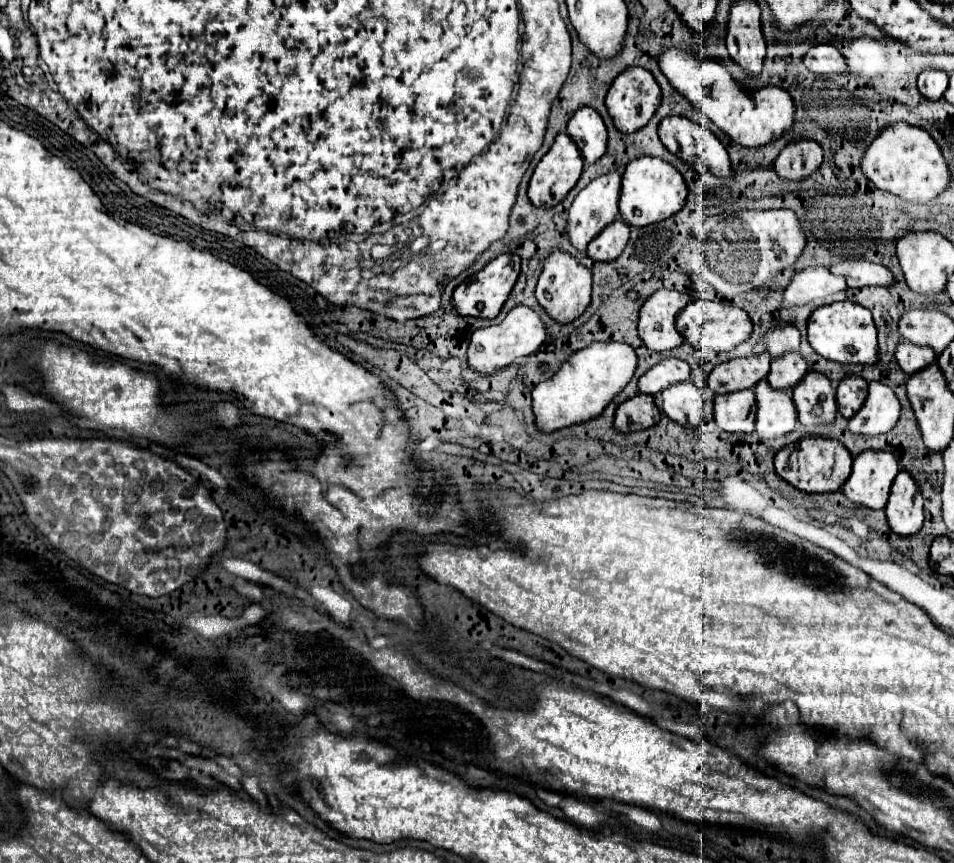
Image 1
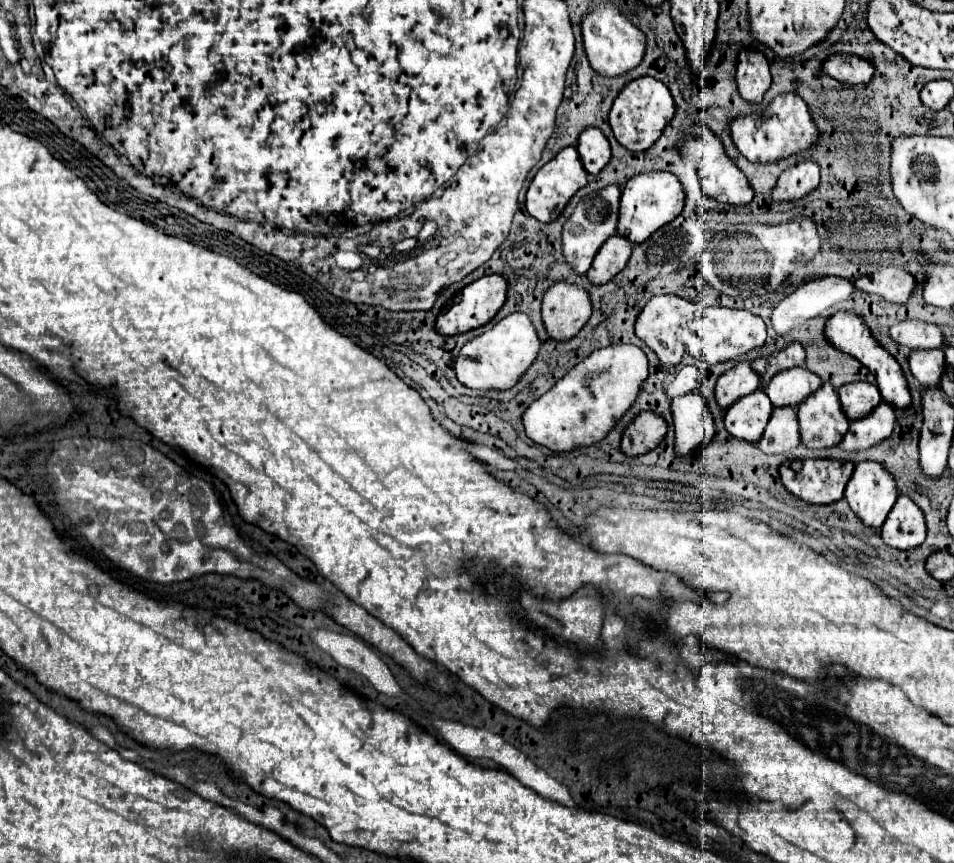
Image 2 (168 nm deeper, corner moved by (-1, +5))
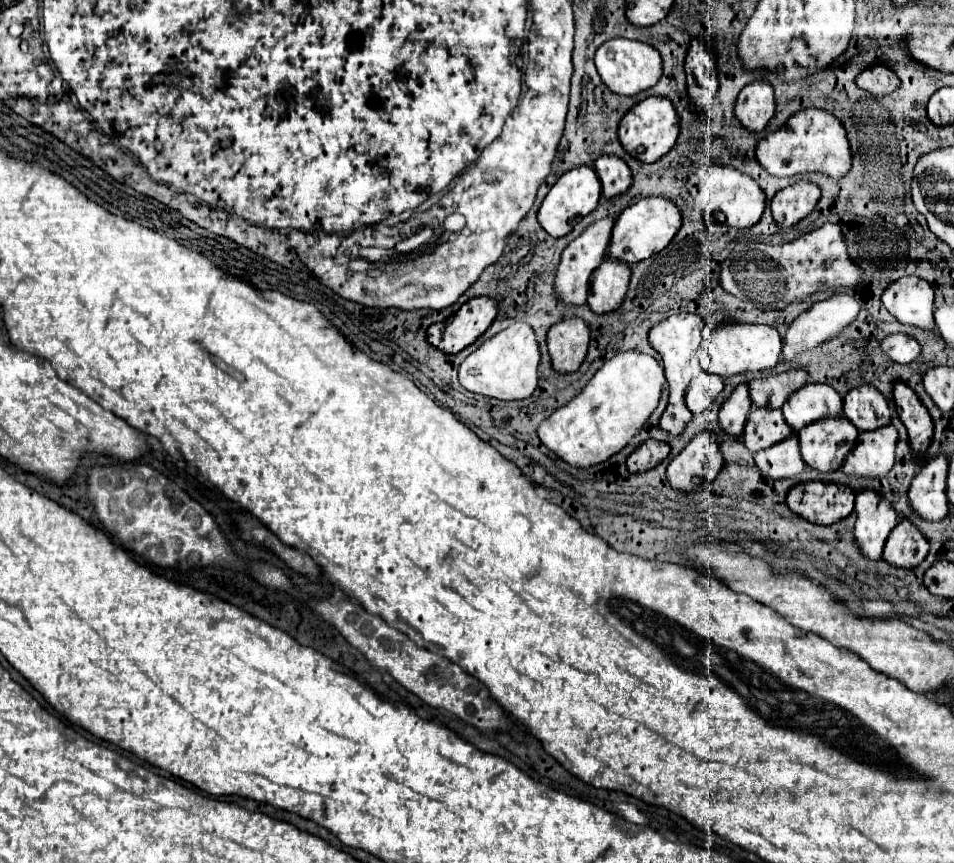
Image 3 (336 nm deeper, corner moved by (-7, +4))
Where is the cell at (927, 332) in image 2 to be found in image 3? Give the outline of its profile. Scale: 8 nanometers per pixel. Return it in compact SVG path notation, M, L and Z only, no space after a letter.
M894 333L886 335L882 341L882 351L888 359L896 363L910 363L922 353L922 345L906 333Z

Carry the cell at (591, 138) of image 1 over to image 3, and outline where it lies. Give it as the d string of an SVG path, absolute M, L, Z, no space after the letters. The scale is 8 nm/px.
M602 155L596 159L594 169L600 177L602 183L602 193L610 199L614 195L624 193L630 187L632 181L632 173L628 169L628 165L620 159L620 157L610 157L610 155Z

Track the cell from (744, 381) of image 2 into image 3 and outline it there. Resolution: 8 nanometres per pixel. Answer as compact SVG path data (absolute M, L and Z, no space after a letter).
M740 383L720 407L720 425L722 425L722 429L726 433L730 433L732 437L740 439L750 407L752 405L750 405L748 383Z

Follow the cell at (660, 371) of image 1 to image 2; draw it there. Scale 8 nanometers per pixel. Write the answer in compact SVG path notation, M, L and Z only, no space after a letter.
M682 366L680 370L676 370L674 376L670 376L664 384L664 392L668 394L668 398L676 398L676 396L684 396L690 392L698 392L700 390L700 382L702 382L702 372L698 370L698 366Z

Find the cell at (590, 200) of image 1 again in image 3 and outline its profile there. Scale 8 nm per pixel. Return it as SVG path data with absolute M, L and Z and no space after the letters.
M608 215L602 217L600 221L594 221L594 225L586 227L584 233L580 233L580 237L576 237L564 251L562 251L562 261L556 269L556 283L554 289L558 293L560 299L564 299L566 303L572 305L582 305L588 297L588 281L592 271L602 263L602 259L606 257L606 251L610 247L610 239L612 239L612 227L614 227L616 217Z

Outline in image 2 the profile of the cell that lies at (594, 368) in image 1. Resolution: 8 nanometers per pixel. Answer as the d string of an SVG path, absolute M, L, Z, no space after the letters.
M614 344L594 350L524 412L526 436L558 454L588 448L612 432L616 422L636 402L646 378L648 358L638 346Z

